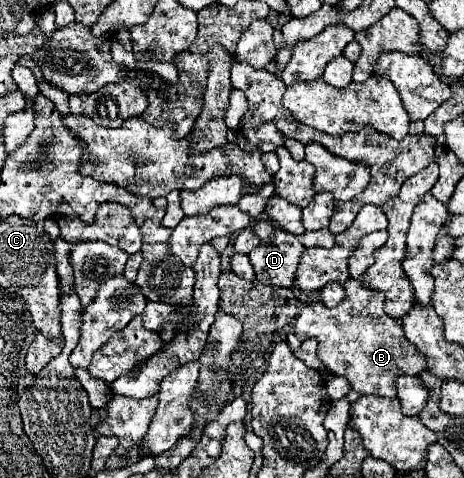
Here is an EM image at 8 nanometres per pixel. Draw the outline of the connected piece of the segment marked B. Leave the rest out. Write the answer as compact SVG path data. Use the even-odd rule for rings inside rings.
M354 278L346 280L344 288L346 294L334 308L326 308L322 302L304 306L294 322L294 332L300 340L318 338L318 358L334 376L348 378L352 390L394 398L396 378L426 372L426 356L406 340L402 320L384 312L382 294L370 294L370 290Z

